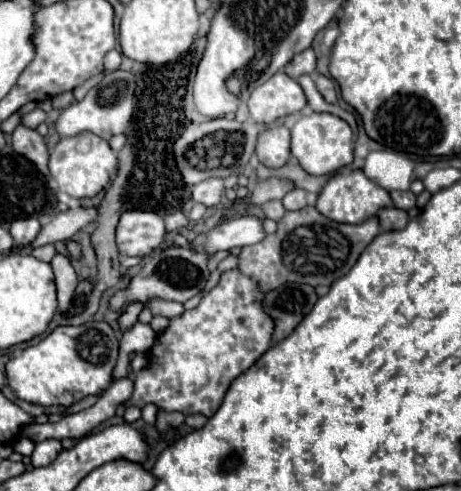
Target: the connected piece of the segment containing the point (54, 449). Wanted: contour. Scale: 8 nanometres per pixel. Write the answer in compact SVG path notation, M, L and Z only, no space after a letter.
M47 439L35 445L35 451L31 455L33 467L47 467L61 451L61 443L57 439Z

